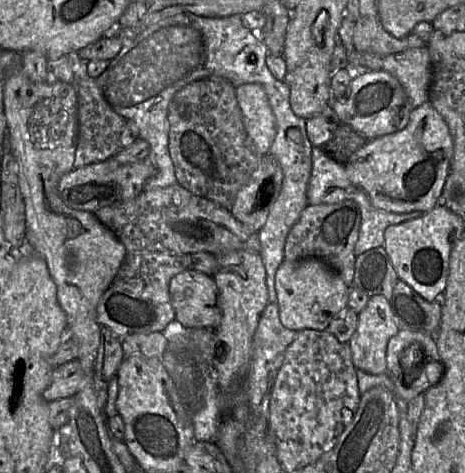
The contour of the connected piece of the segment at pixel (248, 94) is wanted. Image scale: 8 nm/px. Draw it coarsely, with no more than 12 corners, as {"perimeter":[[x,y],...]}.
{"perimeter":[[259,83],[235,90],[252,149],[267,155],[276,120]]}

